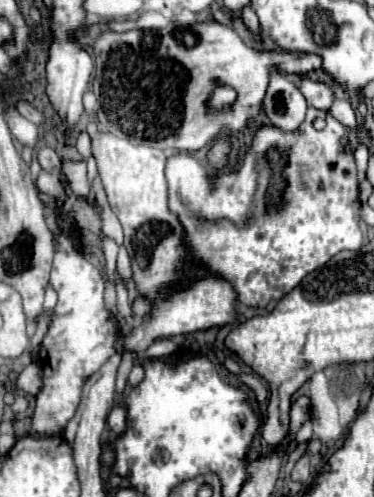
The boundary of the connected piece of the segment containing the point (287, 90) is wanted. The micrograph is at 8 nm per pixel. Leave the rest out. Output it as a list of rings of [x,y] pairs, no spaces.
[[[274,75],[262,101],[262,111],[272,125],[292,131],[306,117],[306,99],[300,89],[282,75]]]

